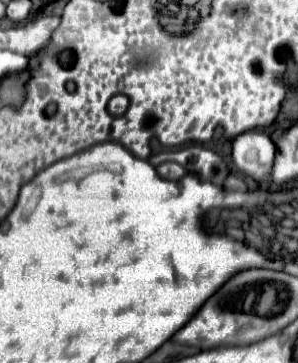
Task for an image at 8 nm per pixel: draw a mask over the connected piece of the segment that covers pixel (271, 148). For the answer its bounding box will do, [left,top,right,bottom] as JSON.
[233,131,275,185]

